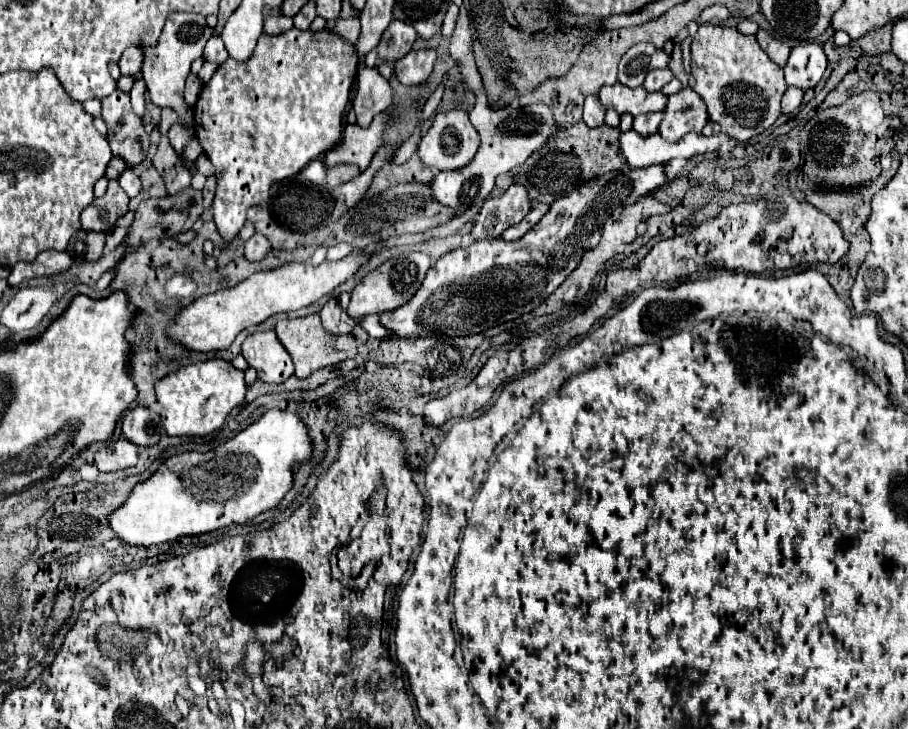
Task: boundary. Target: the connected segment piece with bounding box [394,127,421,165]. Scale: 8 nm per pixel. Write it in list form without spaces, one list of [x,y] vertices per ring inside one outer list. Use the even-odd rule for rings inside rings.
[[[416,127],[412,133],[412,135],[409,137],[408,140],[406,140],[400,149],[397,151],[395,157],[394,157],[394,164],[401,165],[404,162],[406,162],[410,156],[416,151],[418,142],[420,140],[421,134],[420,134],[420,127]]]

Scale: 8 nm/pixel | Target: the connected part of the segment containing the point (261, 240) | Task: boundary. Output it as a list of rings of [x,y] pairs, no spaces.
[[[254,234],[248,242],[246,242],[246,260],[250,260],[250,262],[260,262],[270,250],[272,250],[272,246],[270,246],[270,242],[268,242],[268,238],[264,238],[264,236],[260,236],[260,234]]]

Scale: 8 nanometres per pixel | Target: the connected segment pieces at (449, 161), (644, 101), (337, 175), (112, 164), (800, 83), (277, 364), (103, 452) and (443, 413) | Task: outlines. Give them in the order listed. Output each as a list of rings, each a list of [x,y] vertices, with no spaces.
[[[452,110],[452,112],[446,112],[446,114],[438,114],[434,118],[434,124],[430,126],[428,134],[420,142],[418,156],[430,168],[460,170],[460,168],[468,166],[468,162],[472,162],[478,148],[480,148],[480,136],[476,132],[476,128],[470,124],[468,114],[462,112],[462,110]]]
[[[614,84],[614,86],[604,86],[598,94],[600,102],[606,108],[614,108],[618,114],[646,114],[646,112],[660,112],[666,108],[668,98],[658,92],[658,94],[646,94],[646,90],[640,88],[628,88],[622,84]]]
[[[340,164],[336,168],[326,168],[326,180],[332,188],[342,186],[356,176],[360,176],[360,168],[354,166],[354,164]]]
[[[112,158],[112,160],[108,162],[108,166],[106,166],[106,174],[104,174],[104,176],[106,176],[108,180],[118,180],[124,170],[126,170],[126,164],[120,162],[120,158]]]
[[[796,44],[790,50],[790,58],[784,66],[788,86],[802,90],[818,86],[826,70],[826,54],[820,44]]]
[[[274,330],[250,334],[242,342],[242,356],[264,382],[280,384],[294,374],[292,358],[278,340]]]
[[[126,438],[110,442],[94,454],[94,464],[98,466],[100,472],[124,470],[134,466],[136,462],[138,462],[138,448]]]
[[[448,396],[434,398],[424,406],[424,420],[428,426],[440,426],[448,420]]]

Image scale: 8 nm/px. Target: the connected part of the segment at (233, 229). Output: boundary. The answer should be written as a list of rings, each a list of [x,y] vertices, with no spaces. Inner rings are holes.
[[[294,28],[280,36],[262,34],[258,38],[254,54],[248,60],[236,62],[228,58],[216,70],[212,80],[204,84],[194,108],[194,126],[206,156],[216,166],[218,188],[212,210],[214,222],[224,242],[232,242],[232,238],[240,232],[246,222],[246,210],[250,206],[266,202],[268,188],[274,182],[294,176],[310,160],[326,154],[332,146],[340,142],[342,112],[348,104],[350,88],[356,78],[356,68],[356,48],[342,40],[338,34],[330,30],[302,32]]]

